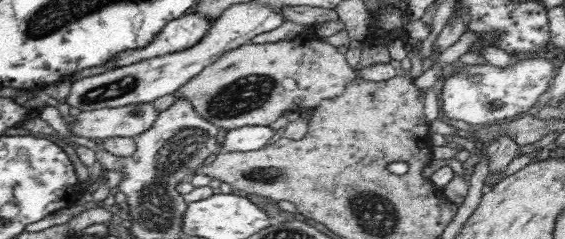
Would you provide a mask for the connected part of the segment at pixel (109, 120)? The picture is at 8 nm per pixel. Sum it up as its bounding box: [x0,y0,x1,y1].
[68,101,159,140]

